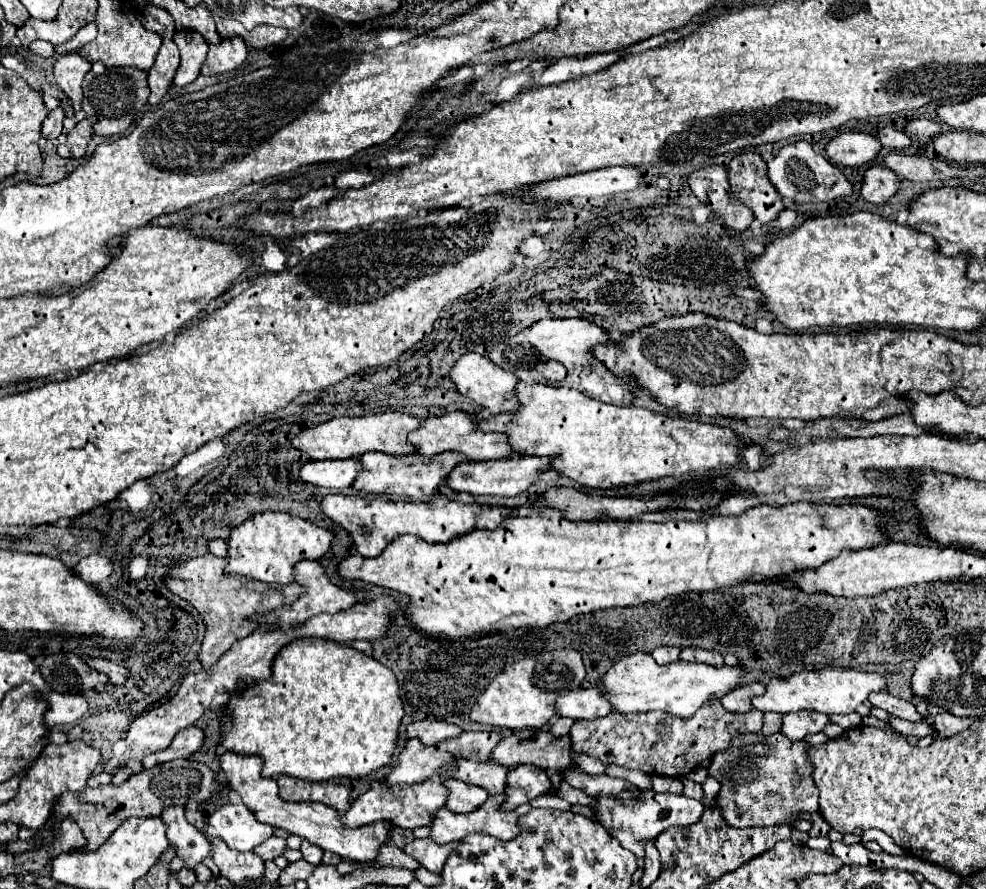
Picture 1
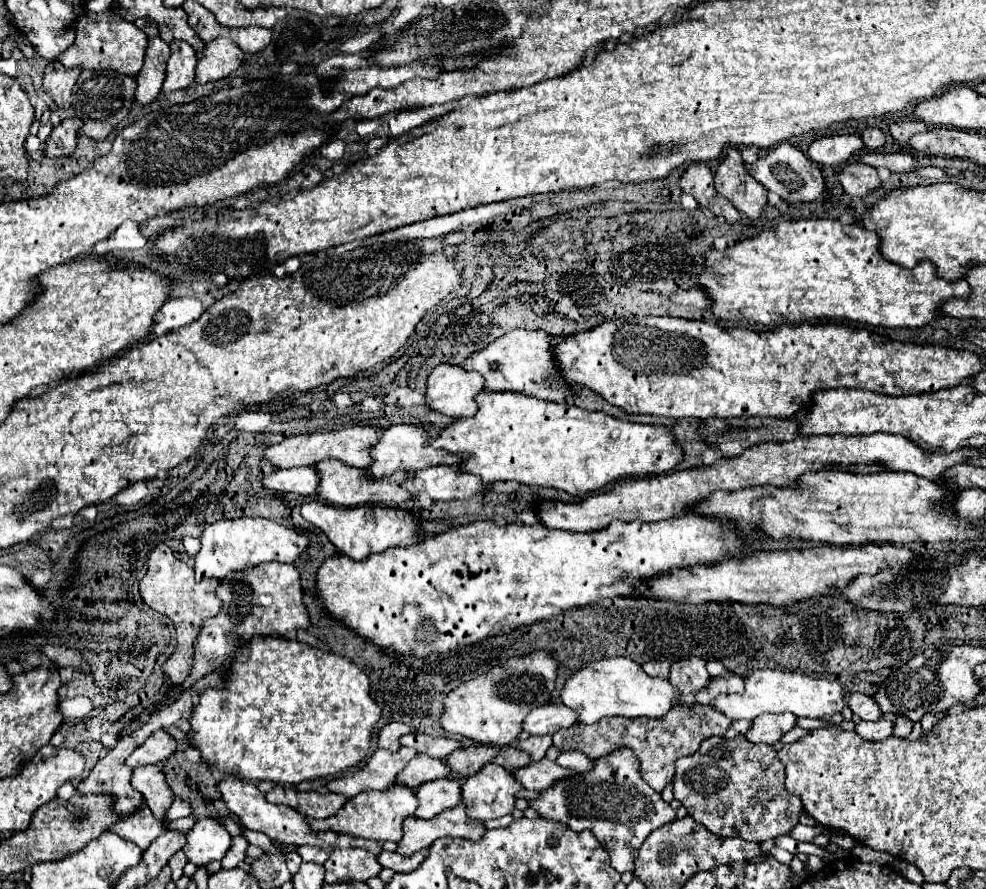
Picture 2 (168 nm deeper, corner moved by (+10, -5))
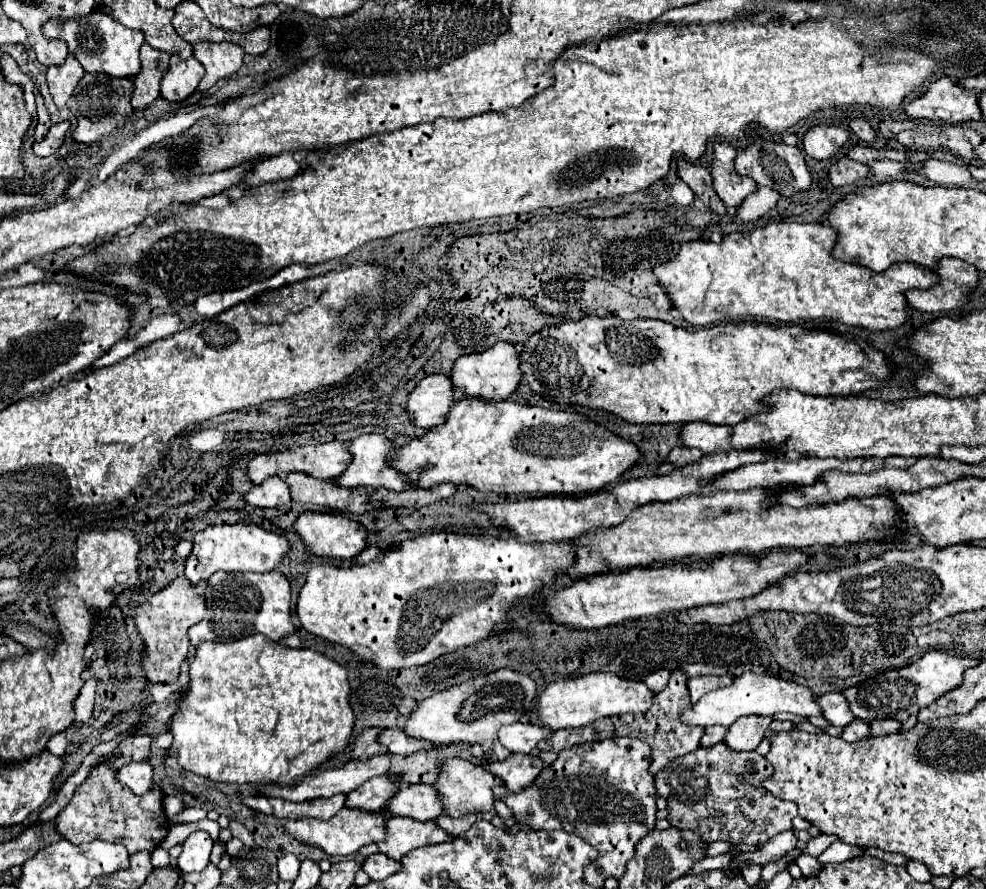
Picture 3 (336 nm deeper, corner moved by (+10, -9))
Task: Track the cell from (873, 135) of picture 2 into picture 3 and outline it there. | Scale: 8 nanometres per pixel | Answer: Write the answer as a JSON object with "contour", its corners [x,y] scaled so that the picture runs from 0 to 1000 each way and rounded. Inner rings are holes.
{"contour":[[[869,133],[869,135],[863,135],[861,142],[863,142],[863,148],[865,148],[871,157],[875,157],[875,160],[879,160],[879,162],[885,162],[885,160],[887,160],[887,146],[881,142],[879,135]]]}

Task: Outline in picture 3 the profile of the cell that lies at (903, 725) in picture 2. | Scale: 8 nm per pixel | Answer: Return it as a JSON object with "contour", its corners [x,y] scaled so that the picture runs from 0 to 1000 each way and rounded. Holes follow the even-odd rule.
{"contour":[[[887,810],[883,812],[883,817],[885,817],[885,828],[900,828],[914,821],[914,812],[910,810]]]}

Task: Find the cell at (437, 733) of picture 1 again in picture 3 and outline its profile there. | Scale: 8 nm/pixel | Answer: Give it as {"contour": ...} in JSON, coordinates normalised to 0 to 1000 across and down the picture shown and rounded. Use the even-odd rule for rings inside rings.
{"contour":[[[386,819],[368,821],[360,832],[358,853],[376,853],[382,848],[392,848],[392,841],[384,835],[384,826],[386,826]]]}

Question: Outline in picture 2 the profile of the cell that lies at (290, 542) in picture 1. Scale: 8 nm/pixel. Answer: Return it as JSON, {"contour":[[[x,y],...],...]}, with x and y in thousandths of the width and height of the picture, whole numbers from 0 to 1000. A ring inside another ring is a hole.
{"contour":[[[238,583],[238,585],[222,585],[212,589],[204,601],[204,619],[198,623],[198,650],[232,650],[234,643],[246,641],[251,637],[259,637],[265,632],[299,632],[303,623],[307,623],[313,614],[311,603],[301,601],[295,594],[283,592],[271,583]]]}

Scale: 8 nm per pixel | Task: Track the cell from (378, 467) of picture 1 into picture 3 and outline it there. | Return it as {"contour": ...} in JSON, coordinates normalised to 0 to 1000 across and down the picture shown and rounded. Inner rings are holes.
{"contour":[[[295,531],[291,533],[291,544],[295,549],[295,558],[299,565],[305,567],[324,567],[334,574],[352,576],[354,574],[354,560],[356,549],[350,549],[342,542],[342,538],[336,540],[324,540],[309,531]]]}

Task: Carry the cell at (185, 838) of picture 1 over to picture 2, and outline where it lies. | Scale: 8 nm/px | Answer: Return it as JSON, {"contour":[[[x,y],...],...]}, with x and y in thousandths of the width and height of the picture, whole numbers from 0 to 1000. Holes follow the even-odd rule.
{"contour":[[[151,859],[151,862],[135,864],[133,882],[135,882],[135,886],[139,886],[139,891],[143,891],[149,907],[153,909],[155,918],[169,929],[171,925],[167,920],[167,913],[175,902],[175,891],[171,889],[171,884],[167,880],[167,871],[161,866],[161,862]]]}

